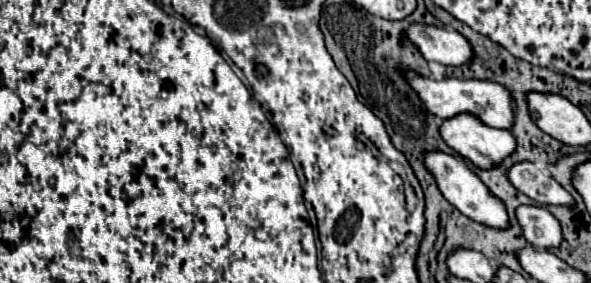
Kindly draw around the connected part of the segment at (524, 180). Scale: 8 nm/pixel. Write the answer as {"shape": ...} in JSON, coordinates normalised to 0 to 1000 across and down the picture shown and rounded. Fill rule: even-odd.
{"shape":[[[885,569],[868,583],[861,604],[861,633],[882,682],[915,724],[953,724],[966,739],[973,731],[973,703],[963,689],[963,675],[956,675],[926,604],[919,604],[905,576]]]}

